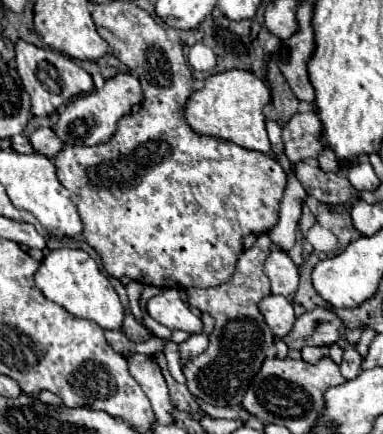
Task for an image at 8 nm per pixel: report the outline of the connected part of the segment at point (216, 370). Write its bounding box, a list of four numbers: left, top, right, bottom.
[183,230,273,406]

